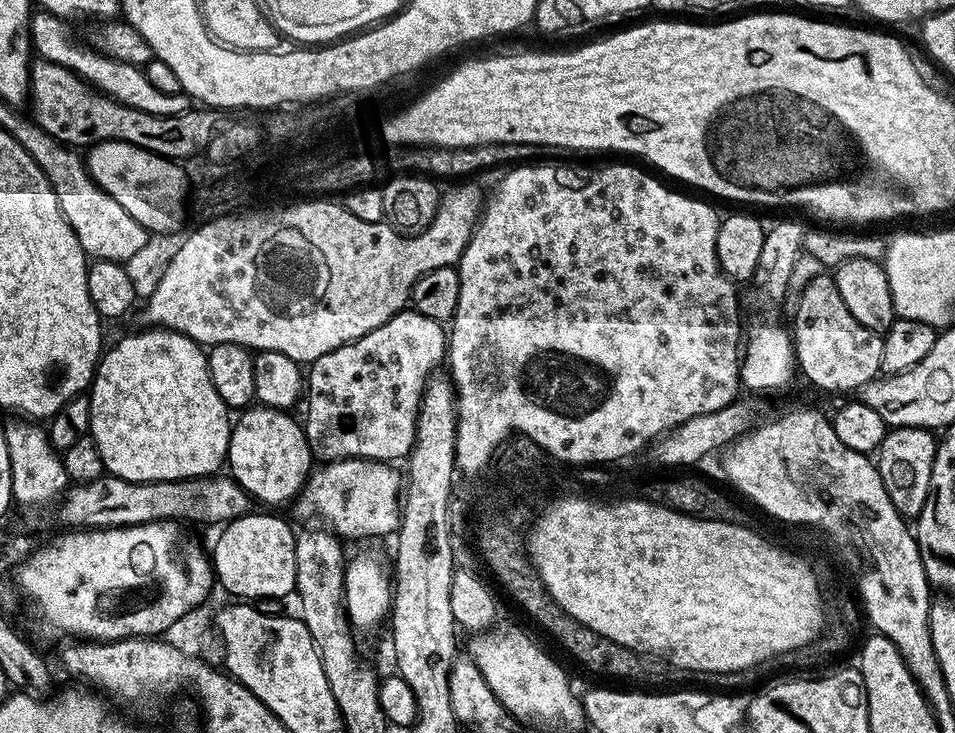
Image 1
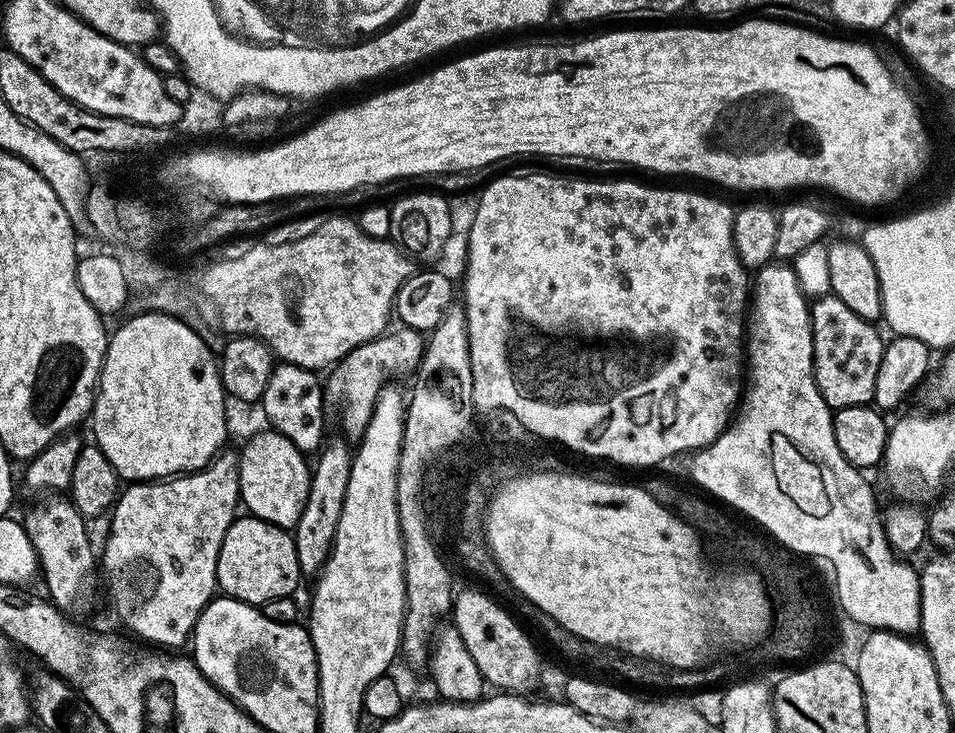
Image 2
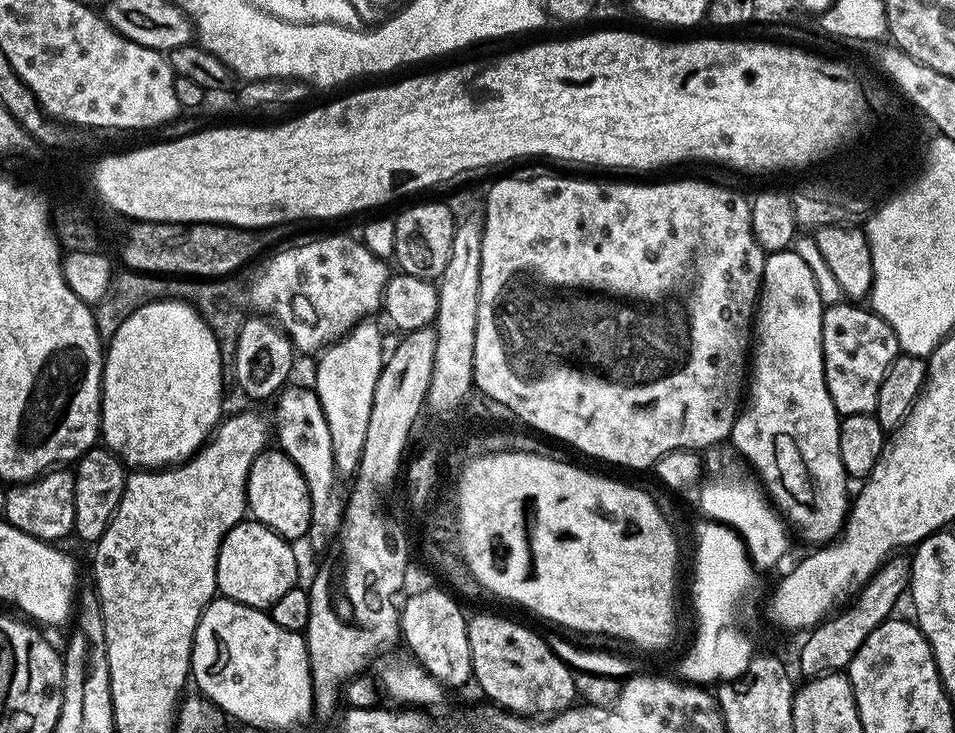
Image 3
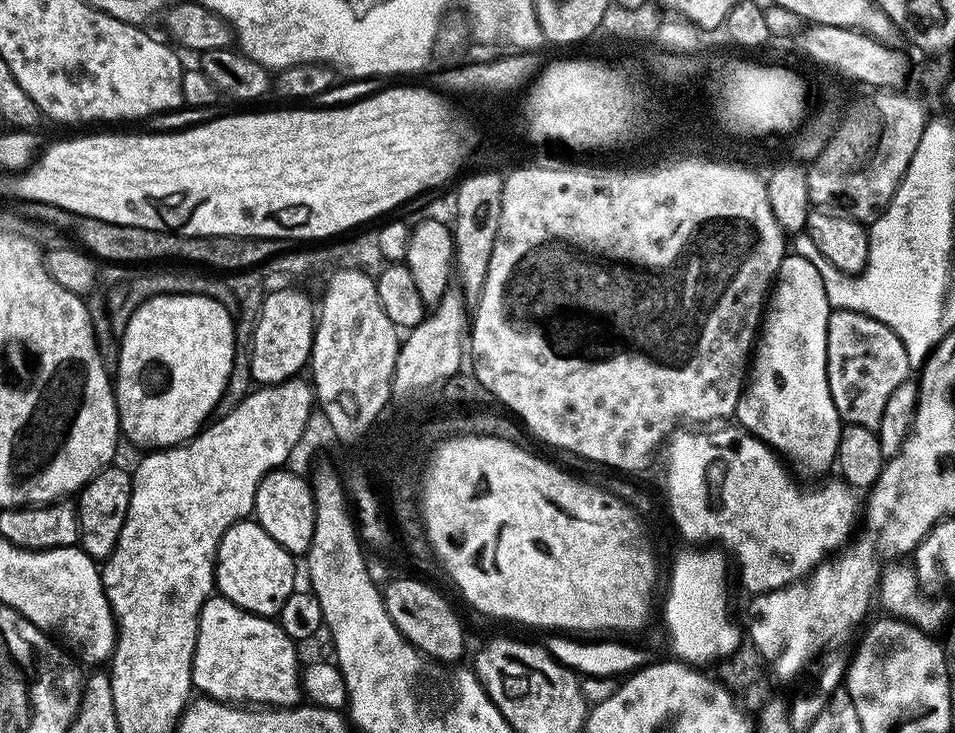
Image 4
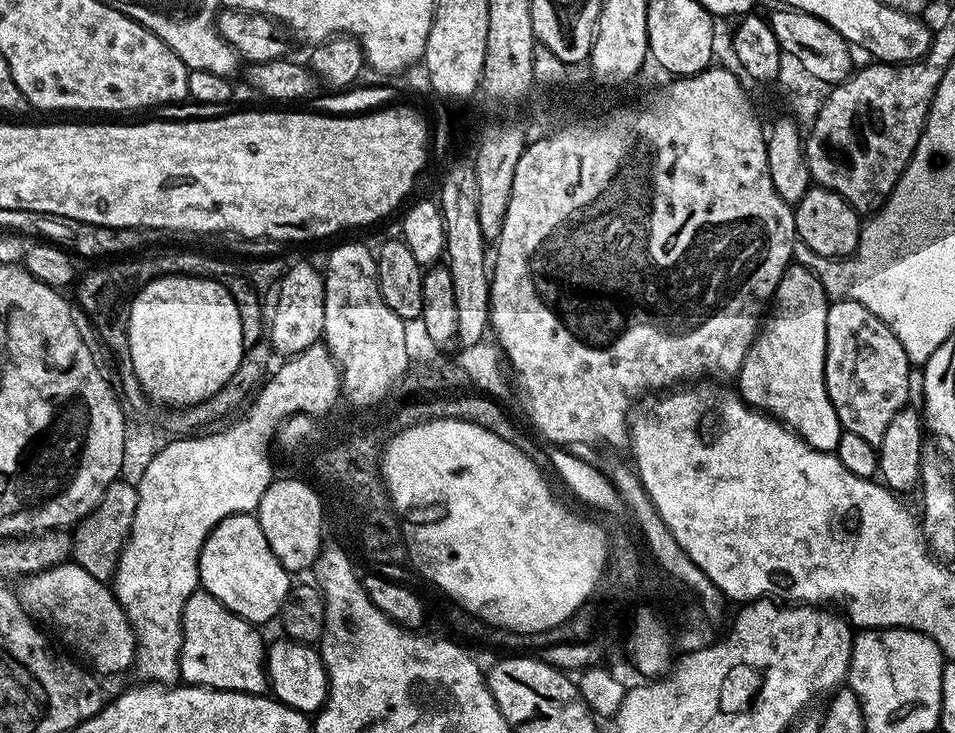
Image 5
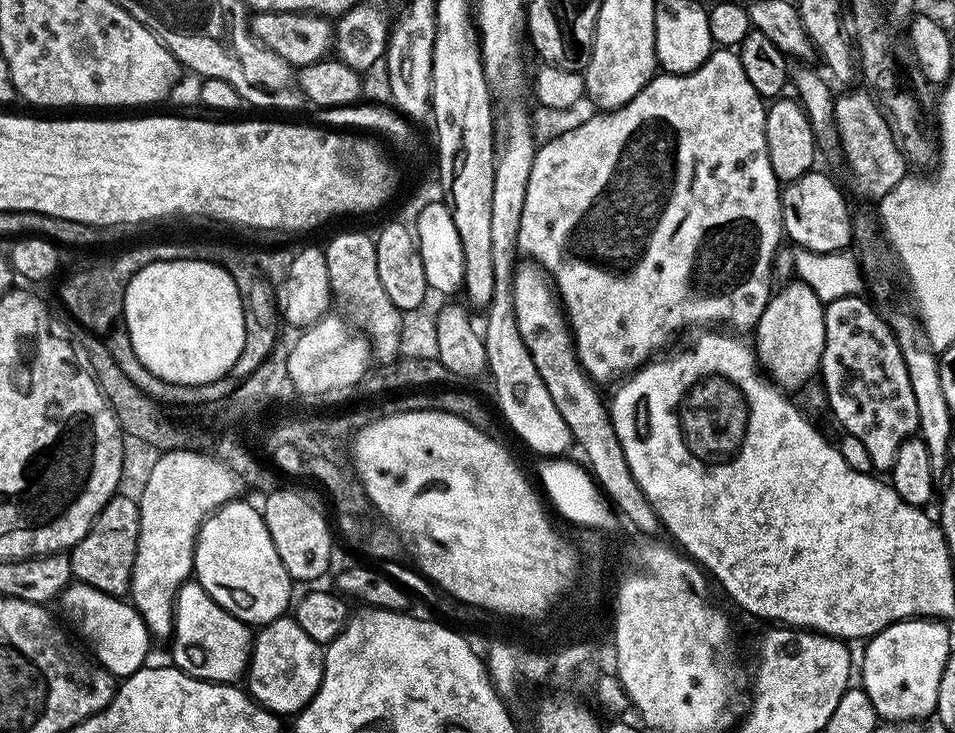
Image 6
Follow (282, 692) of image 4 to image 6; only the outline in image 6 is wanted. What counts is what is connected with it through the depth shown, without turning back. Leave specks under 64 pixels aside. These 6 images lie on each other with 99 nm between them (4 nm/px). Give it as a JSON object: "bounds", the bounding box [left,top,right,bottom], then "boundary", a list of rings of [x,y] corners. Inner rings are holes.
{"bounds":[171,582,254,684],"boundary":[[[189,582],[176,592],[176,613],[174,614],[174,626],[172,627],[171,663],[181,668],[186,674],[190,674],[199,680],[210,680],[213,684],[231,684],[239,681],[247,673],[248,658],[252,655],[252,641],[254,632],[249,625],[240,620],[234,614],[230,614],[198,582]]]}

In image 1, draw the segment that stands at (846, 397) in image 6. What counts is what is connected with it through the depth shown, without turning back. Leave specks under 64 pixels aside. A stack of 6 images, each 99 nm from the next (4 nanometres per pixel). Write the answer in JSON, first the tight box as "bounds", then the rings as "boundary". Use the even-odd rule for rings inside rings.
{"bounds":[790,274,883,393],"boundary":[[[817,274],[799,296],[790,331],[801,377],[804,375],[814,387],[826,392],[855,393],[881,375],[883,335],[859,324],[854,314],[846,310],[846,302],[842,302],[831,275]]]}

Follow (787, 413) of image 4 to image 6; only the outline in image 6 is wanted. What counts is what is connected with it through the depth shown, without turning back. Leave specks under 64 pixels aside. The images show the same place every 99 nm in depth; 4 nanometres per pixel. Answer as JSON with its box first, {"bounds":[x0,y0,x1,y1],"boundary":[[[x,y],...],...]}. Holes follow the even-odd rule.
{"bounds":[754,278,826,389],"boundary":[[[792,278],[773,291],[766,310],[757,322],[754,335],[754,351],[757,361],[773,384],[781,389],[800,388],[811,376],[820,371],[820,359],[824,349],[826,330],[824,329],[823,302],[801,280]]]}

